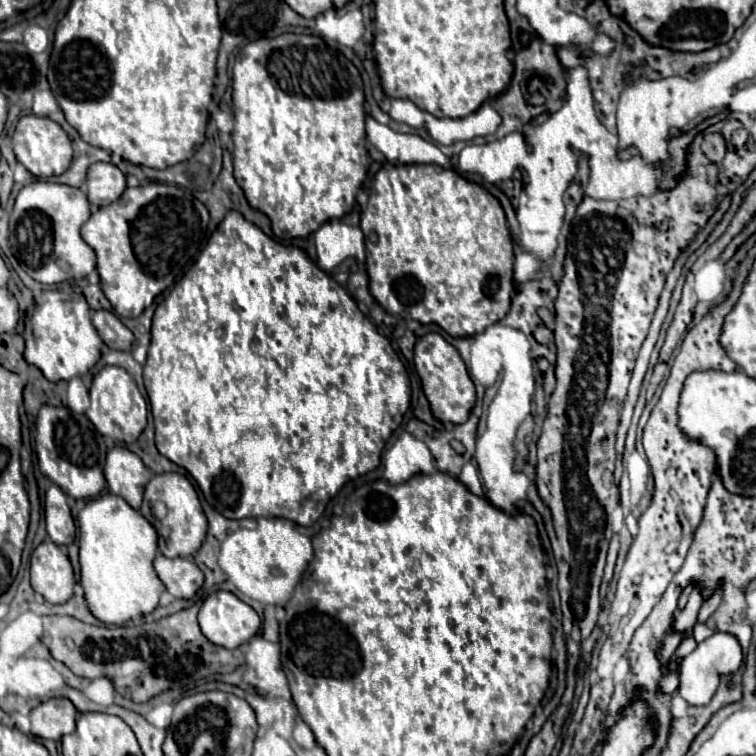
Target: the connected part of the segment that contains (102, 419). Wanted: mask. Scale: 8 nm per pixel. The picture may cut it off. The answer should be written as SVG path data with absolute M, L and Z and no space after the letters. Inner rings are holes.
M106 366L102 368L90 386L90 408L86 410L86 416L96 426L96 430L102 436L112 436L122 444L132 444L142 430L146 428L146 416L148 416L148 404L144 396L140 394L136 382L132 376L120 368L120 366Z

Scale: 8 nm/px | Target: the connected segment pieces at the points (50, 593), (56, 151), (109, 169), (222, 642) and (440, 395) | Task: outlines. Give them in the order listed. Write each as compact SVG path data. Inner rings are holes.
M44 540L30 560L30 584L50 604L64 604L72 598L74 570L68 556L52 542Z
M34 114L22 116L16 124L12 142L14 142L14 154L16 154L18 162L24 164L26 170L38 178L58 176L62 172L66 172L66 168L72 162L72 142L70 142L68 134L60 128L60 124L56 124L50 118L40 118Z
M96 162L88 168L88 200L94 206L108 206L126 190L126 176L110 162Z
M232 592L210 594L198 614L202 634L224 648L250 642L260 630L260 616Z
M430 332L416 342L414 366L422 380L422 390L432 406L432 414L442 422L452 422L452 424L466 422L476 402L476 392L458 350L452 344L448 344L440 334Z

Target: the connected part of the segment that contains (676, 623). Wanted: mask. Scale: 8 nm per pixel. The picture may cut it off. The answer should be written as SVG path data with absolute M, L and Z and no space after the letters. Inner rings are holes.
M696 588L696 590L690 594L686 606L684 606L682 610L676 610L673 621L673 628L676 631L684 631L686 628L692 628L692 626L696 624L698 610L700 610L700 606L702 606L702 602L704 602L704 598L702 598L700 592L702 592L702 588Z

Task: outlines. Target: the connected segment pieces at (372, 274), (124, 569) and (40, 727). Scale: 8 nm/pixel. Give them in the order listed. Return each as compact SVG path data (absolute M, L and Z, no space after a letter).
M408 164L380 168L370 200L360 218L366 242L366 270L370 294L378 304L422 324L438 324L450 336L472 336L502 320L514 294L514 246L500 202L482 186L464 180L458 172L436 164Z
M104 494L90 500L78 512L78 528L80 528L80 584L84 588L86 606L104 624L124 624L136 616L146 616L158 606L160 594L166 590L162 580L154 572L154 558L158 552L158 534L154 526L126 500L114 494Z
M52 698L48 702L38 704L30 712L32 736L46 740L60 740L64 734L74 732L78 710L66 698Z

